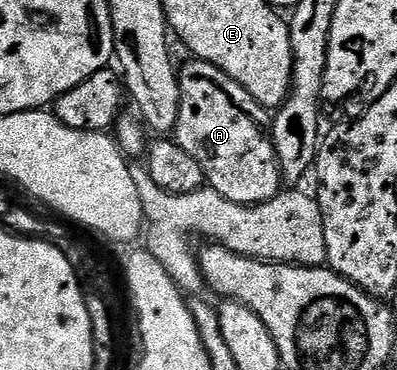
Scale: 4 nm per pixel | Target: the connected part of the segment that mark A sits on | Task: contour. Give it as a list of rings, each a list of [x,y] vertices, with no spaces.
[[[189,59],[185,66],[180,66],[177,83],[179,119],[175,130],[175,142],[199,163],[208,188],[219,191],[223,199],[240,205],[258,205],[282,192],[281,169],[277,165],[277,156],[267,132],[267,113],[258,101],[242,85],[235,83],[231,75],[219,71],[219,67],[215,67],[209,61]]]

